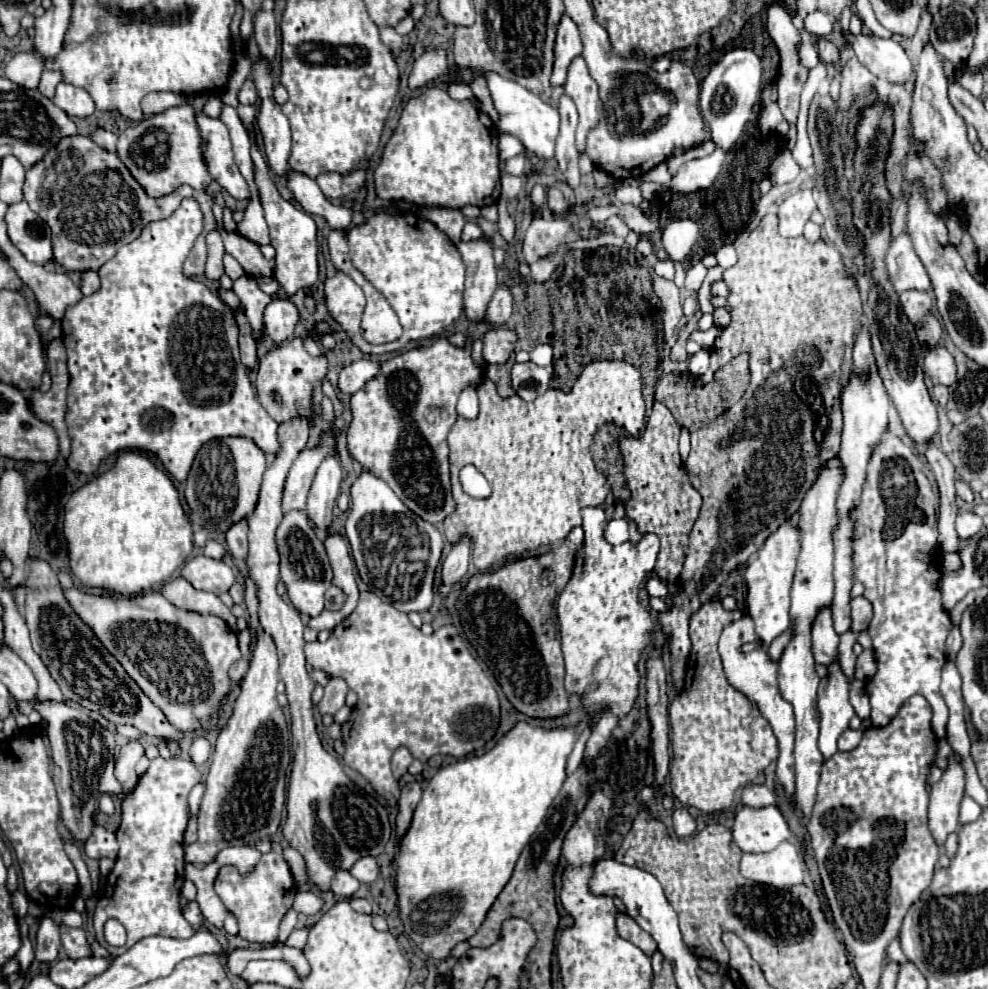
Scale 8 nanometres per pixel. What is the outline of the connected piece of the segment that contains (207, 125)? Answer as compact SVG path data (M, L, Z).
M205 114L197 116L197 124L205 140L203 154L213 180L217 180L233 198L239 198L239 200L249 198L251 196L249 184L237 172L237 166L233 162L231 138L229 138L227 126L221 120L207 118Z

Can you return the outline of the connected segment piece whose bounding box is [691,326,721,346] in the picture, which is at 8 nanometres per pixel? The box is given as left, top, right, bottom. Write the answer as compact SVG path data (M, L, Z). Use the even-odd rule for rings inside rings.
M713 326L713 328L707 330L707 332L701 332L701 330L699 330L699 332L693 332L693 334L691 334L691 340L699 342L701 346L711 346L711 344L715 342L715 338L719 336L719 332L721 332L721 330L717 330L717 328Z

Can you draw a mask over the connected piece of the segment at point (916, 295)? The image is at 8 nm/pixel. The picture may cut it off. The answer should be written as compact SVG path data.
M909 290L909 292L903 292L899 294L899 300L901 300L901 306L903 306L903 312L907 314L907 318L917 324L923 314L927 314L931 310L931 294L929 292L921 292L921 290Z

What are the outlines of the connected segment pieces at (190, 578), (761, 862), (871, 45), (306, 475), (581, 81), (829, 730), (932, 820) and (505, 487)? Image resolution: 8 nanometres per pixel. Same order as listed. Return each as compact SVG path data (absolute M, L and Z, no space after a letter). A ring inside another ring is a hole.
M203 554L191 558L183 566L181 576L187 582L191 582L195 590L207 590L207 592L215 592L215 594L227 592L231 588L231 584L235 582L235 574L225 562L217 562Z
M781 842L767 854L743 854L741 874L753 882L785 888L803 884L805 860L801 850L791 842Z
M849 34L847 44L851 44L859 62L877 78L885 78L891 84L905 84L909 80L913 62L897 42L877 36Z
M323 434L321 442L311 448L311 450L303 450L297 460L293 462L287 480L285 480L285 490L283 490L283 514L291 512L291 510L305 510L305 502L307 502L307 494L311 488L311 482L315 478L315 470L319 468L319 464L323 462L323 458L335 454L335 440L331 438L331 434Z
M577 56L571 62L563 88L565 88L565 94L575 102L575 106L579 110L577 150L585 152L585 134L591 126L597 124L597 120L601 116L601 102L599 102L599 94L597 94L597 84L591 80L583 56Z
M839 660L831 662L827 666L827 678L821 680L819 684L819 712L821 712L821 732L819 732L819 750L823 752L825 760L831 758L837 752L837 738L849 728L849 720L853 718L853 706L849 704L849 688L851 688L851 678L843 674Z
M955 754L943 778L931 788L929 794L929 830L937 846L945 844L945 838L959 828L959 802L965 792L961 760Z
M593 360L589 362L573 388L569 392L547 390L533 402L523 402L515 396L499 396L497 386L483 378L477 388L479 394L479 416L477 420L457 418L455 426L449 432L449 462L451 462L451 484L457 510L445 518L445 538L449 544L469 538L473 542L473 566L477 572L495 570L515 558L521 558L525 552L537 550L545 544L561 542L573 526L581 526L581 510L585 506L601 506L609 494L607 478L597 470L589 446L593 444L595 432L609 424L625 428L631 436L639 436L639 430L645 426L645 402L643 402L643 380L641 372L627 364L625 360ZM473 464L491 486L489 498L469 498L461 490L459 472L461 466Z

